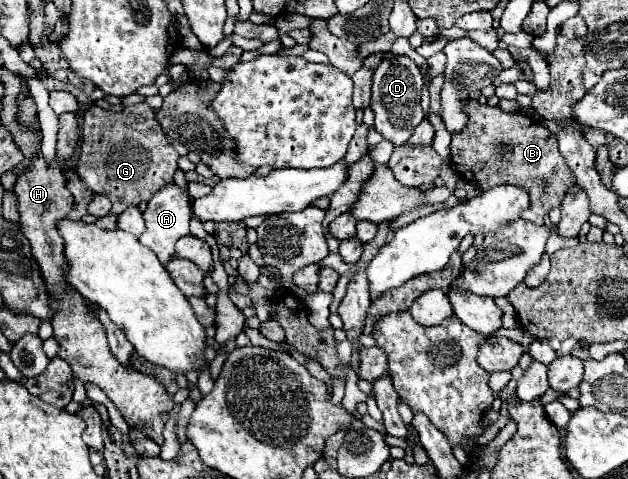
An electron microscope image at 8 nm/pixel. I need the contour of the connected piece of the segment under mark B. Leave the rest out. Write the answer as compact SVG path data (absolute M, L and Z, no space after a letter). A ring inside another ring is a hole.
M464 101L464 111L468 113L468 123L462 131L452 133L450 143L450 163L456 169L456 173L464 181L476 183L482 191L502 183L514 183L524 187L534 201L534 209L524 211L522 219L532 221L536 225L544 225L544 215L554 205L562 203L570 187L570 177L572 185L576 183L564 157L558 151L556 137L542 123L534 121L522 111L506 113L498 107L480 105L474 101ZM498 143L508 143L510 149L502 151L498 149Z

